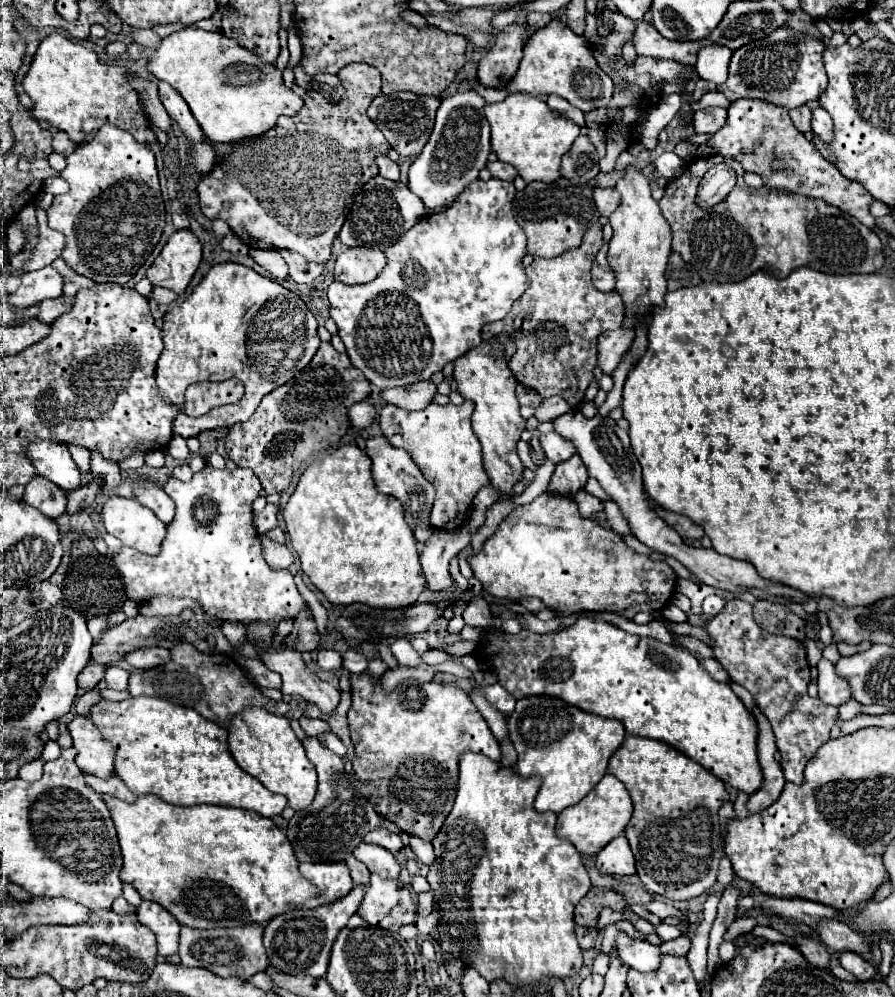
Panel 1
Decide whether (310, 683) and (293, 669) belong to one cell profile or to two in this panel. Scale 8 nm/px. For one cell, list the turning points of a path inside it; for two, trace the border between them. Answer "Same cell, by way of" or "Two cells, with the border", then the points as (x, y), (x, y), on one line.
Same cell, by way of (304, 675)

